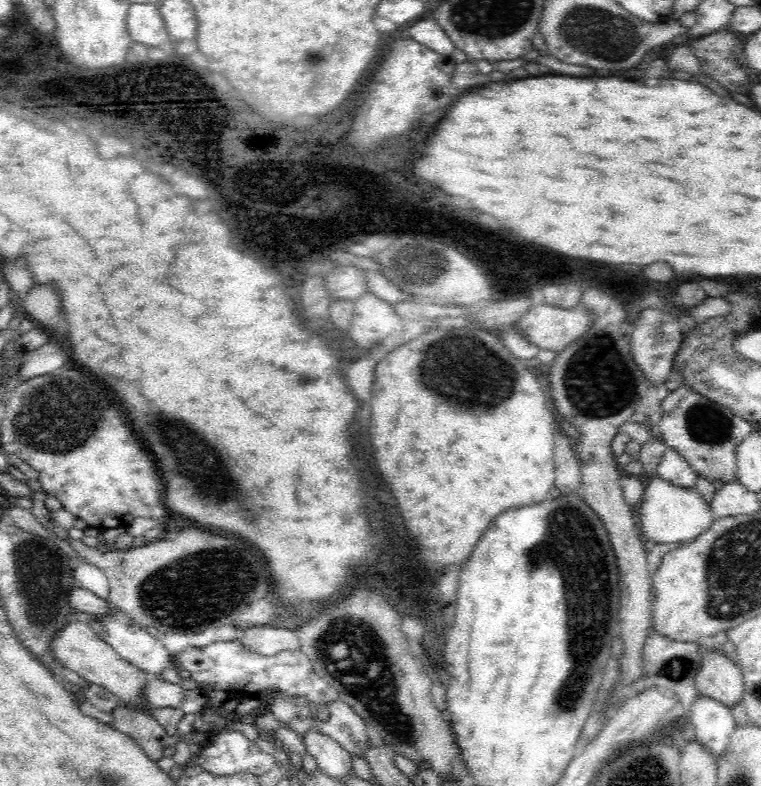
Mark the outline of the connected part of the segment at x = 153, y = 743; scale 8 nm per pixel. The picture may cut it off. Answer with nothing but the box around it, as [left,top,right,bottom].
[110,704,178,761]

